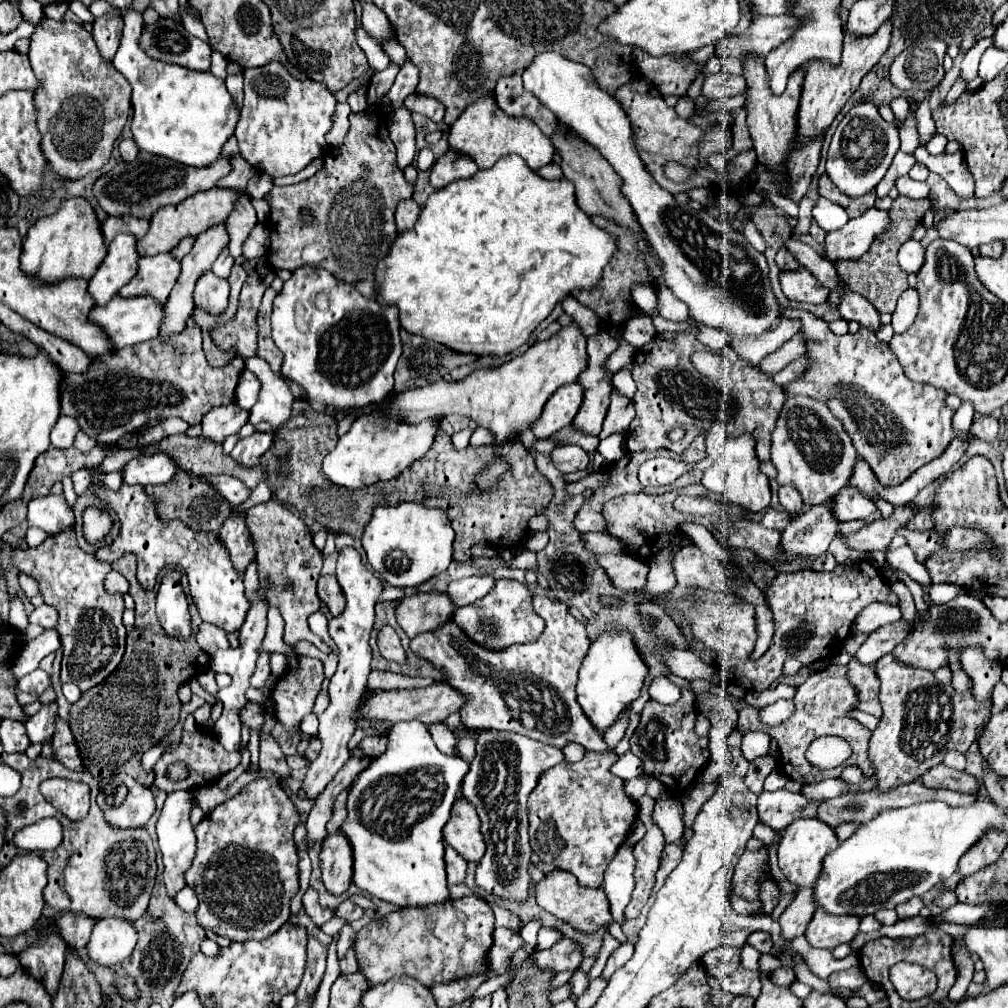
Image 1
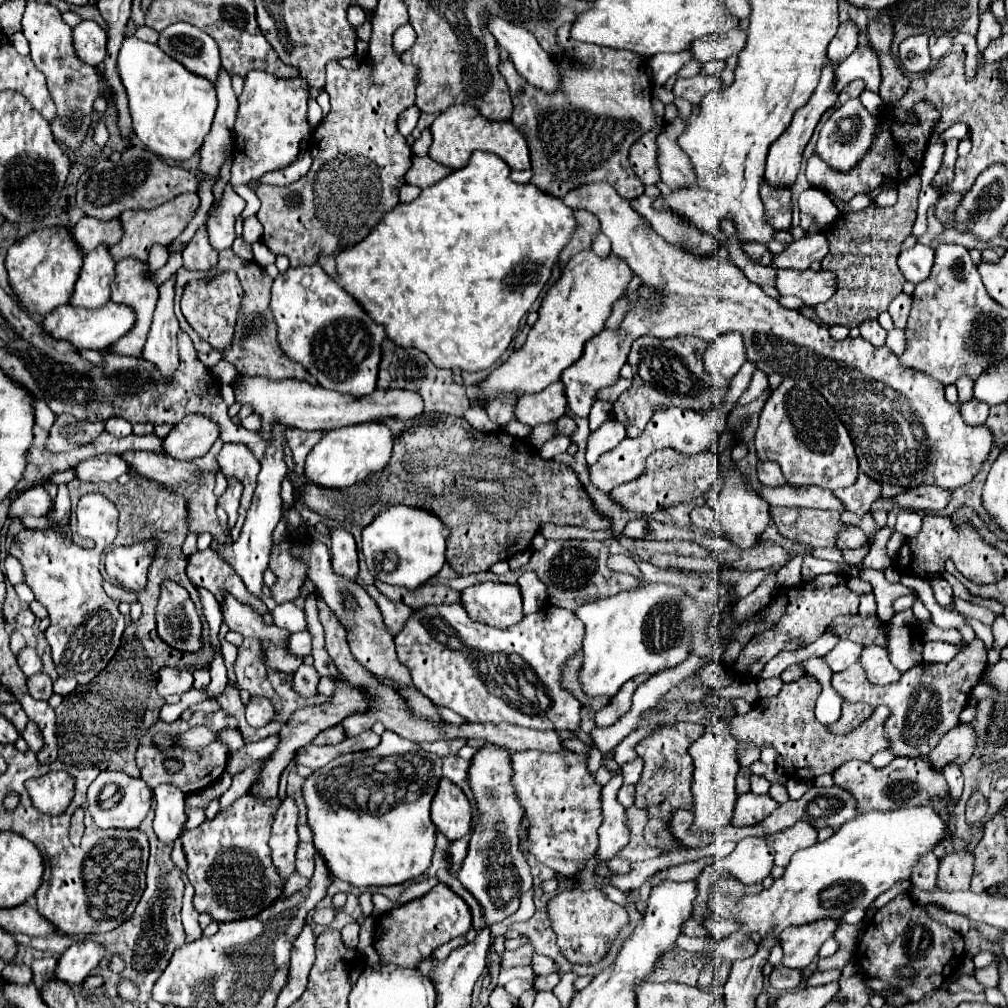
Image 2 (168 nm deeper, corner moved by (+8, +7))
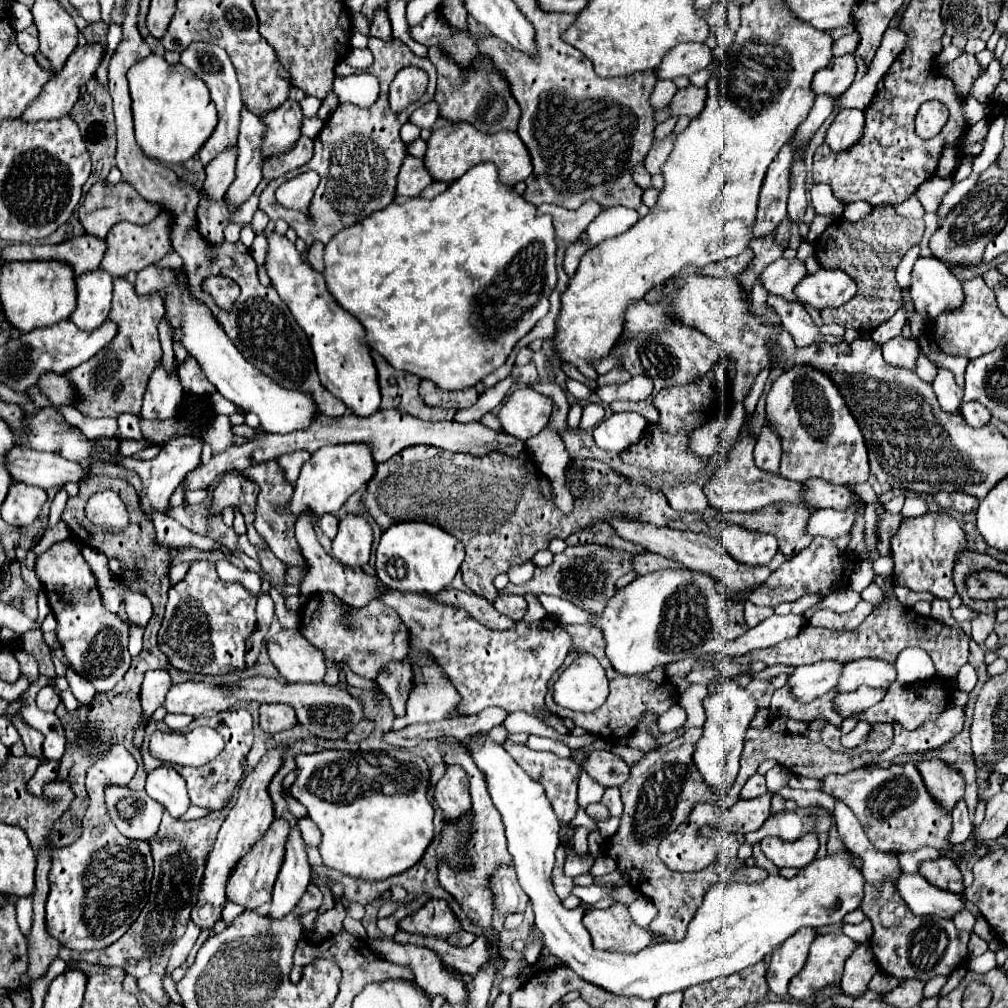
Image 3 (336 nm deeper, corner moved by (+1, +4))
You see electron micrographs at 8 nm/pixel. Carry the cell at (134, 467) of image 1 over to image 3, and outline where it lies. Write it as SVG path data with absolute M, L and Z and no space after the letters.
M21 446L9 450L5 456L5 466L15 482L25 482L41 488L81 482L89 476L89 472L81 470L77 462L69 462L53 452L37 452L33 448Z

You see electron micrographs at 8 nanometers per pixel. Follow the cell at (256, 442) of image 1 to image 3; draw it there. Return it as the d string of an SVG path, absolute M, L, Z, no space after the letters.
M229 472L213 492L213 500L207 506L207 518L213 514L223 514L223 510L231 506L245 516L246 525L252 524L259 491L257 484L245 480L243 476L237 476L235 472Z

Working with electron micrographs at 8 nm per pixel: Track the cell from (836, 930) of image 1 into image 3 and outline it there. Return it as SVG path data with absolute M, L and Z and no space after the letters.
M803 928L773 952L771 966L767 968L765 974L767 986L773 994L781 998L787 996L789 980L805 966L805 960L809 956L809 946L813 940L815 940L813 928Z

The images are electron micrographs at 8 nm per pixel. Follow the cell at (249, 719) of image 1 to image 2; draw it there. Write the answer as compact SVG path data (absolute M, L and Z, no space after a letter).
M252 697L246 705L246 721L252 727L264 727L274 717L274 707L266 697Z

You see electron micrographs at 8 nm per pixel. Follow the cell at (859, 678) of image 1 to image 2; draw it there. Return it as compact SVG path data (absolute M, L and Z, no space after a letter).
M842 701L842 717L830 727L830 731L834 733L844 733L854 729L862 719L866 719L874 709L870 705L864 703L850 703L850 701Z

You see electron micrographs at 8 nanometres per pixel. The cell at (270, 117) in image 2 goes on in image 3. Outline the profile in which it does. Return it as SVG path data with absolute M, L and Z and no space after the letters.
M283 102L279 108L261 116L267 124L267 134L263 138L263 156L269 158L273 154L287 152L301 136L301 108L297 102Z

